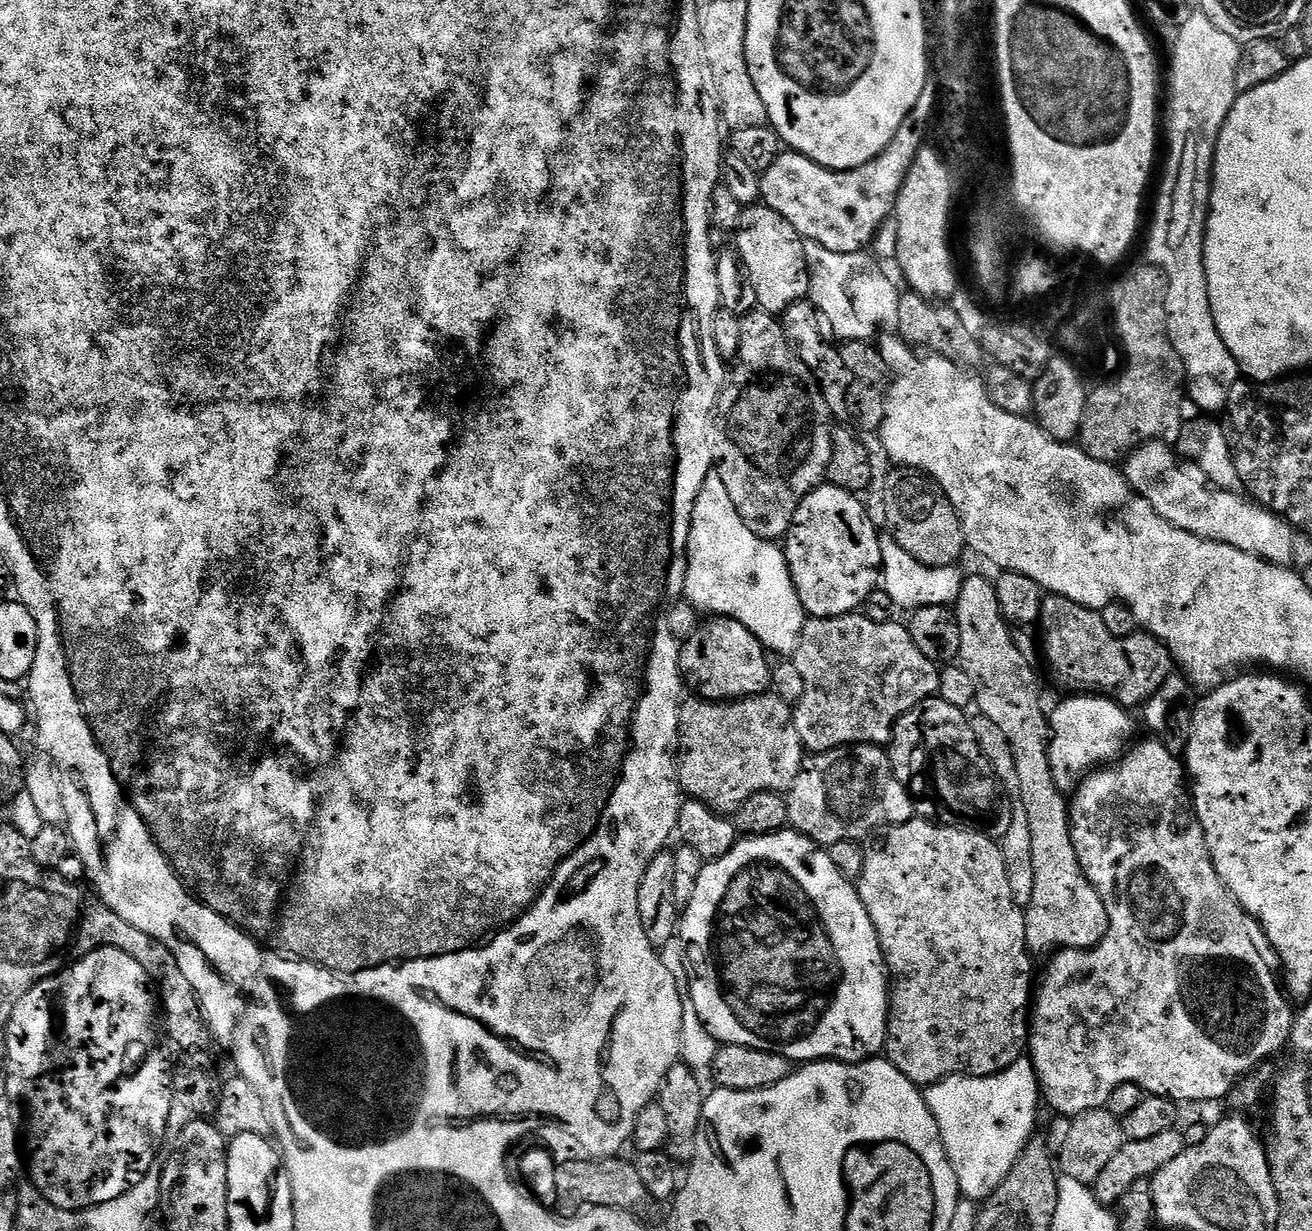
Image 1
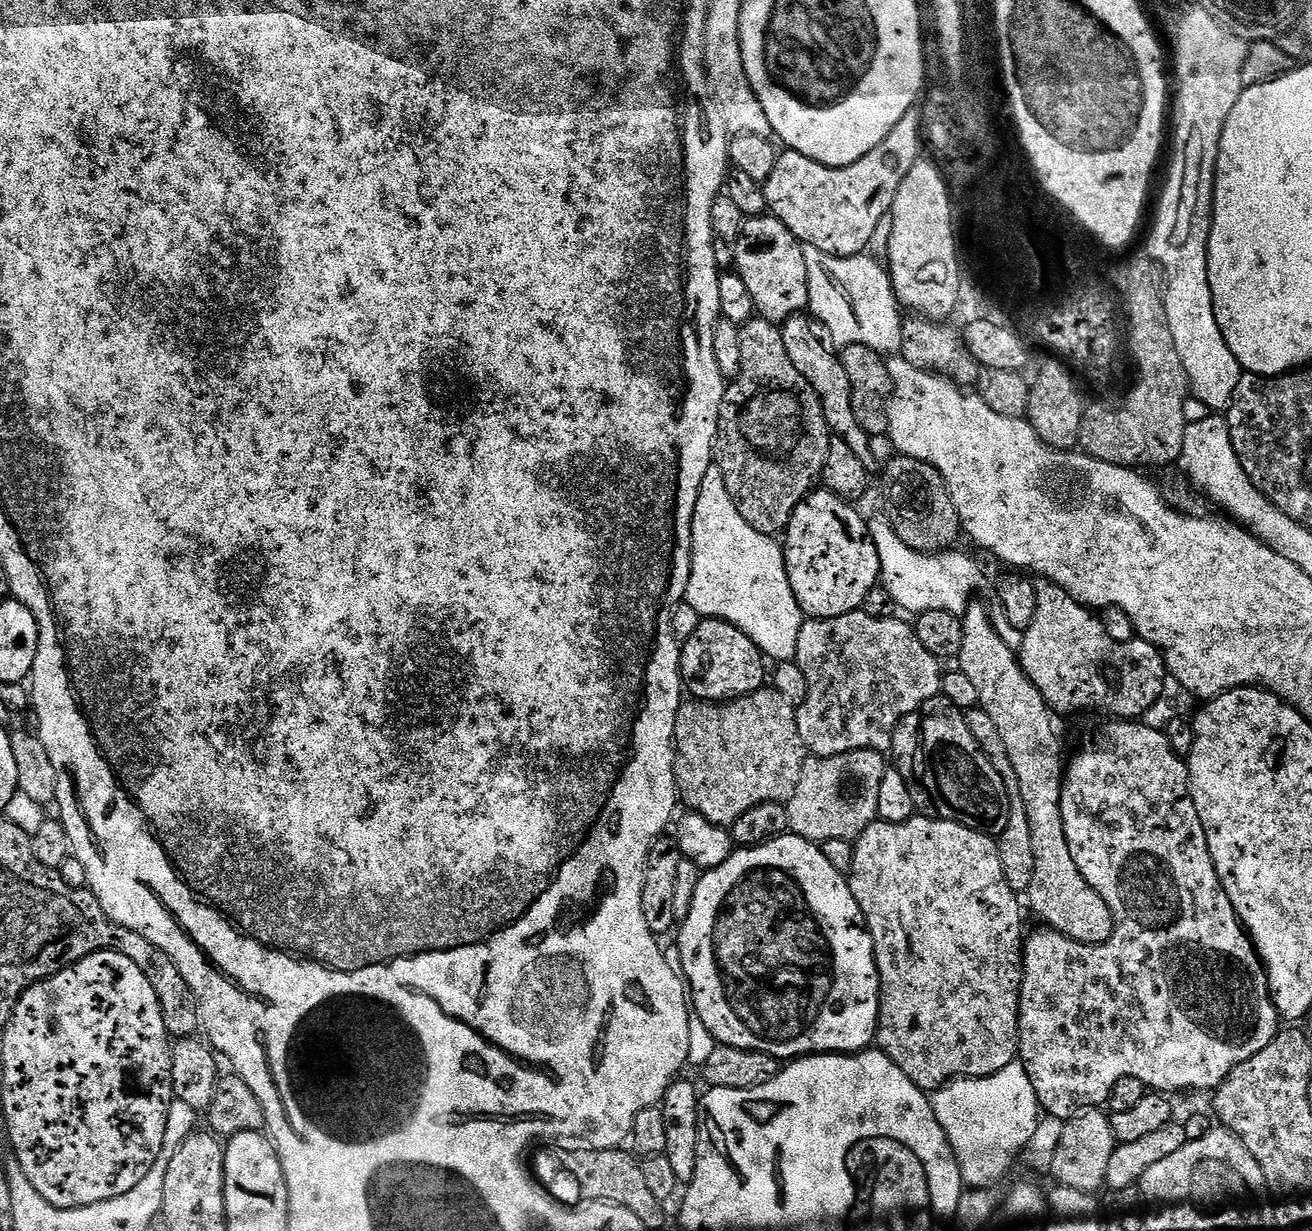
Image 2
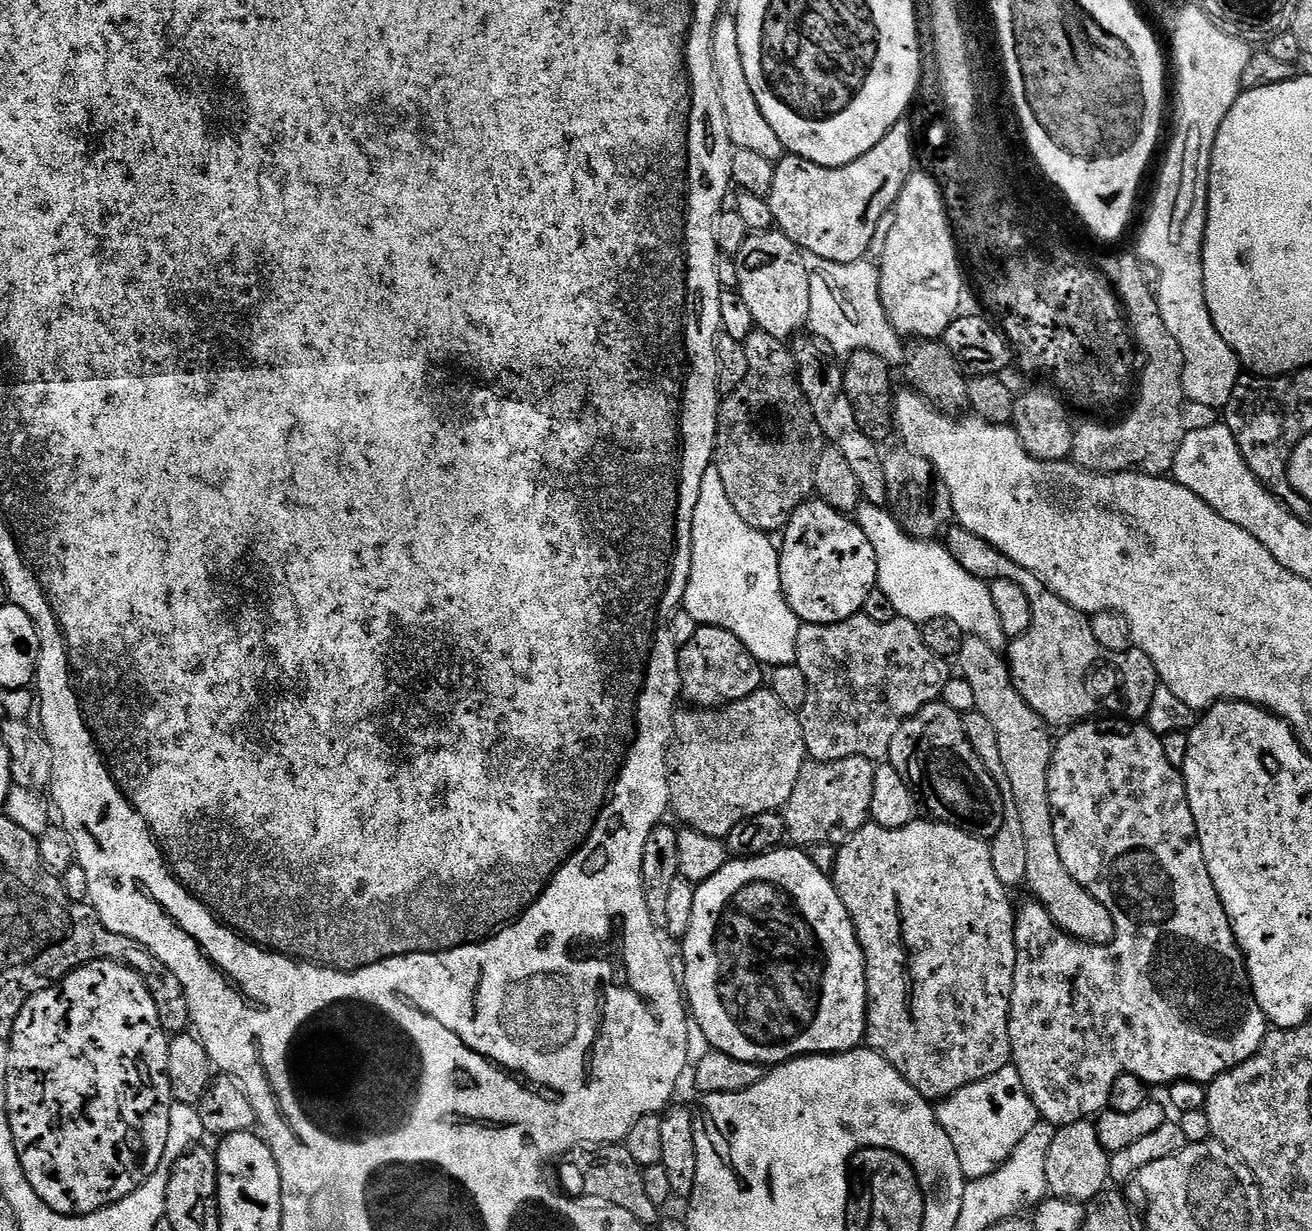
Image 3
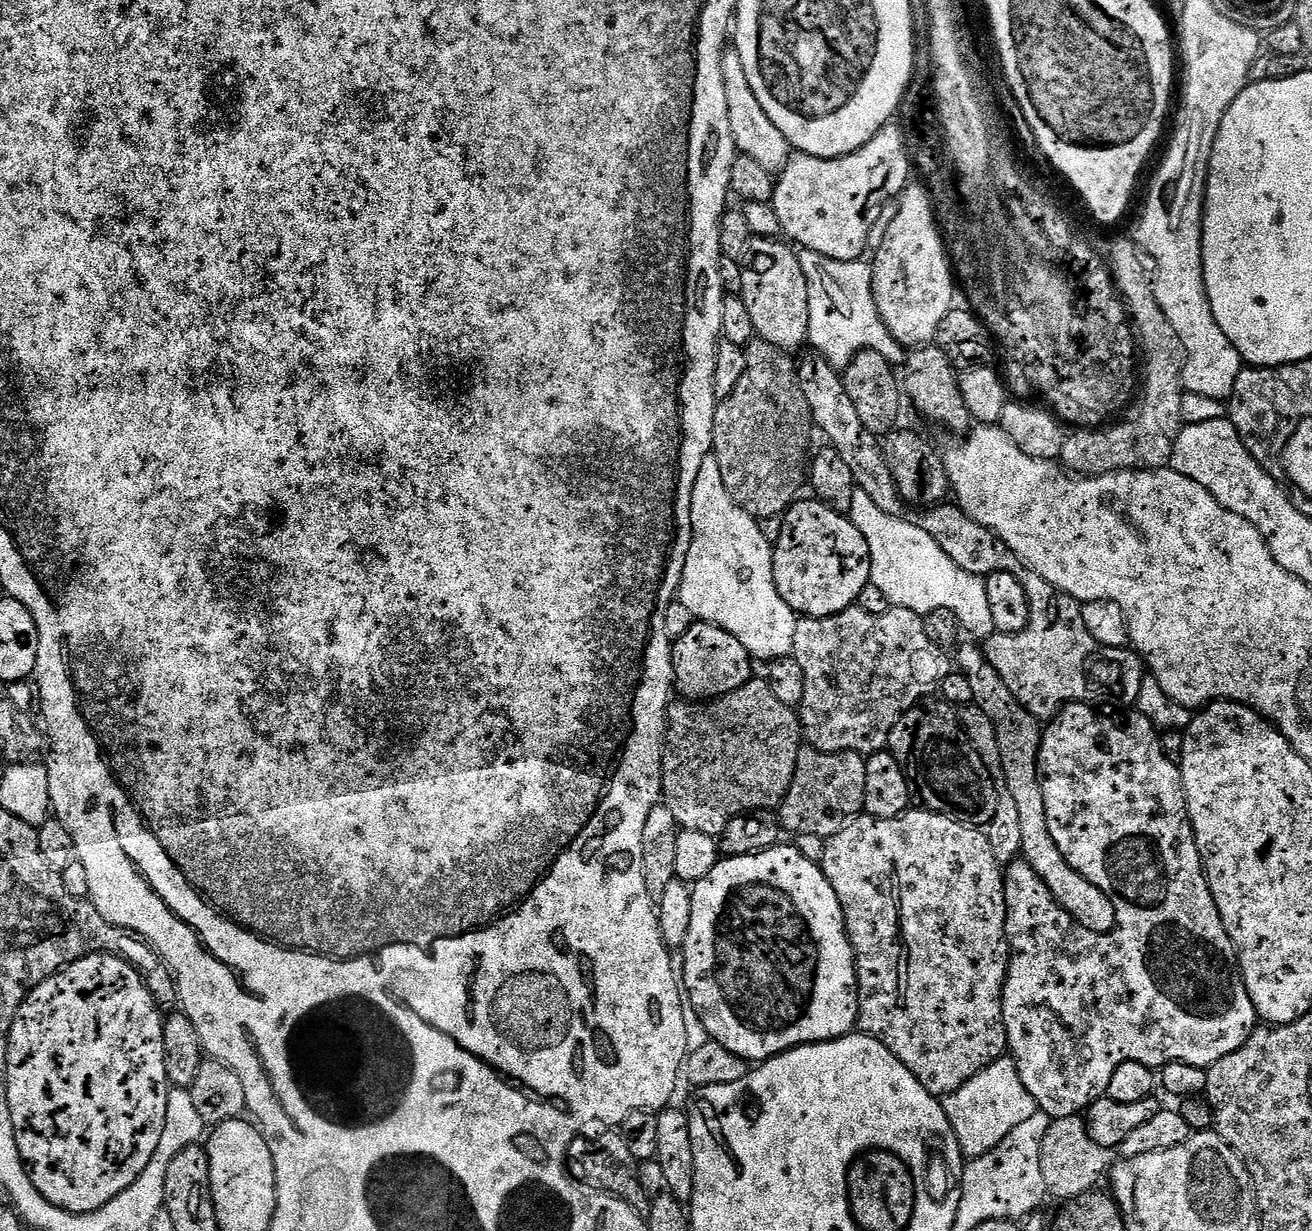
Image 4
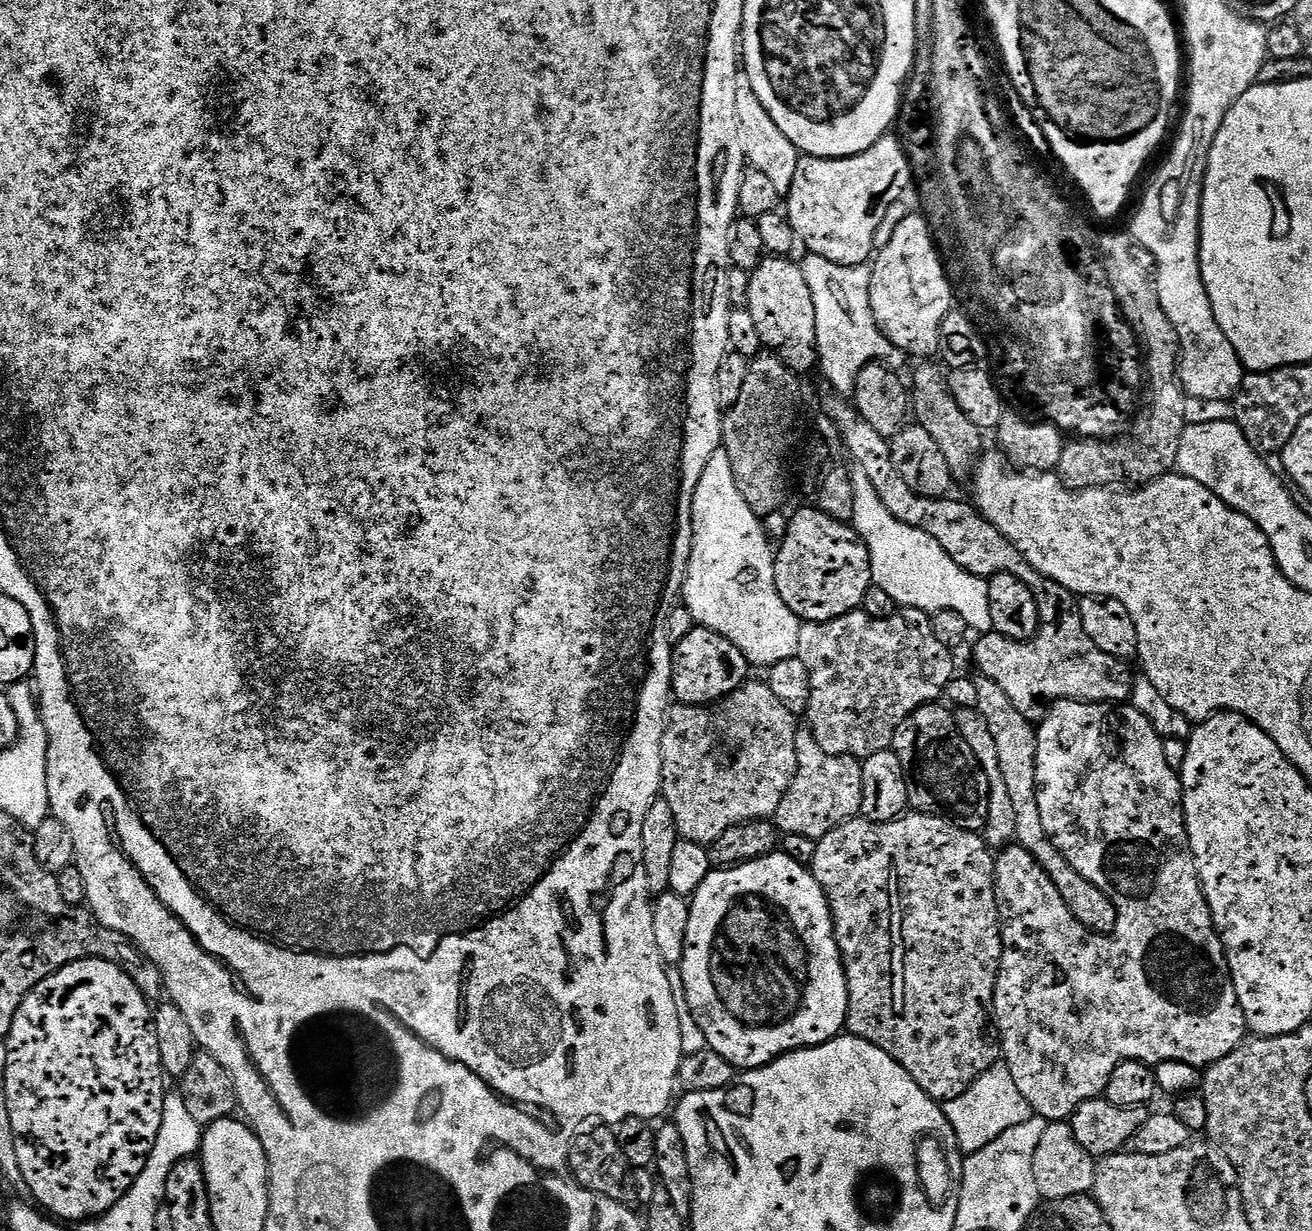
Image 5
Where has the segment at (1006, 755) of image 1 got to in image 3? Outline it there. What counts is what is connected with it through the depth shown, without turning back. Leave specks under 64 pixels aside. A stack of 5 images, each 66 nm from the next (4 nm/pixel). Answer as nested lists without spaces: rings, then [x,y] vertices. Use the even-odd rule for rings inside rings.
[[[975,710],[965,712],[961,715],[960,721],[966,730],[966,738],[970,746],[974,746],[974,754],[982,758],[982,766],[986,766],[990,778],[994,778],[1000,791],[1004,816],[991,833],[988,849],[990,858],[994,862],[994,874],[998,874],[998,882],[1002,882],[1005,888],[1012,890],[1015,889],[1015,884],[1021,885],[1026,881],[1026,837],[1022,834],[1022,822],[1018,815],[1018,806],[1014,802],[1014,790],[1010,790],[1010,778],[1006,774],[1006,765],[1002,762],[1002,753],[998,747],[998,734],[994,726],[990,726],[990,718],[986,718],[986,714],[981,712]]]

